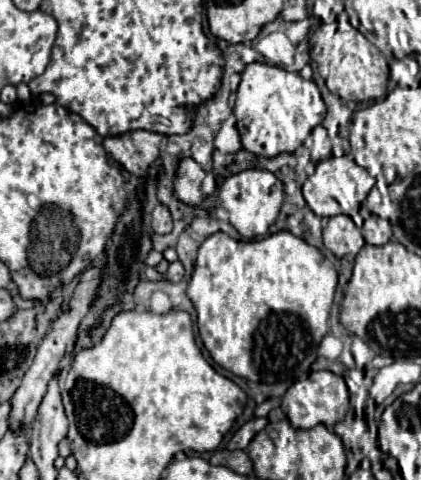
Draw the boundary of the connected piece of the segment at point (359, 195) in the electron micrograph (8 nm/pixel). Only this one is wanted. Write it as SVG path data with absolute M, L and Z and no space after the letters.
M347 156L330 157L330 159L320 161L316 165L314 175L310 175L306 179L306 183L302 185L302 193L304 193L304 199L306 199L308 207L316 215L334 217L334 215L342 213L342 215L352 217L354 223L358 227L362 227L362 217L360 217L358 209L360 209L362 202L366 199L366 195L370 193L372 187L374 187L374 177L370 177L366 169L358 166Z

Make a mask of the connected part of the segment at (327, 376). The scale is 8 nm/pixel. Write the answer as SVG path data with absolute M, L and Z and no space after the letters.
M312 371L304 381L294 383L282 397L282 411L296 429L310 429L316 425L334 427L338 421L346 417L348 409L348 387L344 379L334 375L332 371Z

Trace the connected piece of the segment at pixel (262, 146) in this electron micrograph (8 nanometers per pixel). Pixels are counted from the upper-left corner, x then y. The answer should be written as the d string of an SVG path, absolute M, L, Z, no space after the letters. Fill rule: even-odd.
M266 63L246 65L232 111L242 137L242 147L260 157L292 153L326 117L326 105L314 81L306 81L298 73Z

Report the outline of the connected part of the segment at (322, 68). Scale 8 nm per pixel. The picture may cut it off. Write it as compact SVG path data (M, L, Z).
M345 11L335 22L324 24L314 31L310 39L310 57L318 65L318 73L324 77L328 89L346 101L370 101L386 95L388 63L384 55L350 25Z

